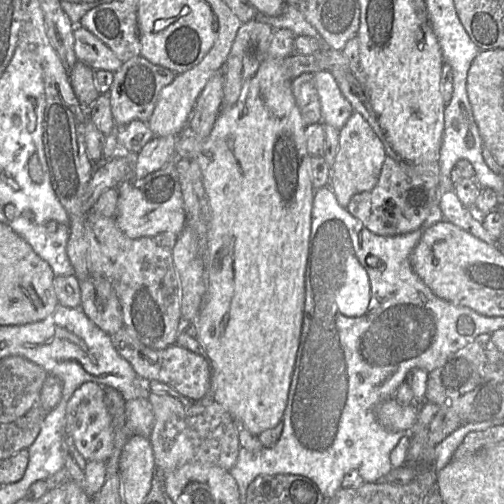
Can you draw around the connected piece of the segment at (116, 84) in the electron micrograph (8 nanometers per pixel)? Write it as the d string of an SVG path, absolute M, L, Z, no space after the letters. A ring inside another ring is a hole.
M141 55L124 62L114 72L114 80L107 92L110 98L115 126L126 125L133 120L147 122L153 113L161 90L169 85L175 76L176 73L172 70L154 65Z

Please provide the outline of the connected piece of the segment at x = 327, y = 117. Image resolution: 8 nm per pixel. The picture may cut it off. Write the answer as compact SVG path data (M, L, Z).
M329 71L314 73L313 81L320 100L322 115L321 123L340 130L354 113L351 103L344 97L336 80Z

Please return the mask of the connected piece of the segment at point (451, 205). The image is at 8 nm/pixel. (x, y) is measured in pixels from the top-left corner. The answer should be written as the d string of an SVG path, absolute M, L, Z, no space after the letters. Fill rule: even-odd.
M454 191L439 195L438 208L447 222L458 226L489 245L499 247L497 240L483 227L480 213L474 207L464 206Z

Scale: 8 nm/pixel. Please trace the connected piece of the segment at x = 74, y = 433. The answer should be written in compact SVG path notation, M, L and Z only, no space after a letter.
M85 382L73 392L66 406L66 431L87 462L106 462L113 452L114 441L111 417L104 402L102 386Z

